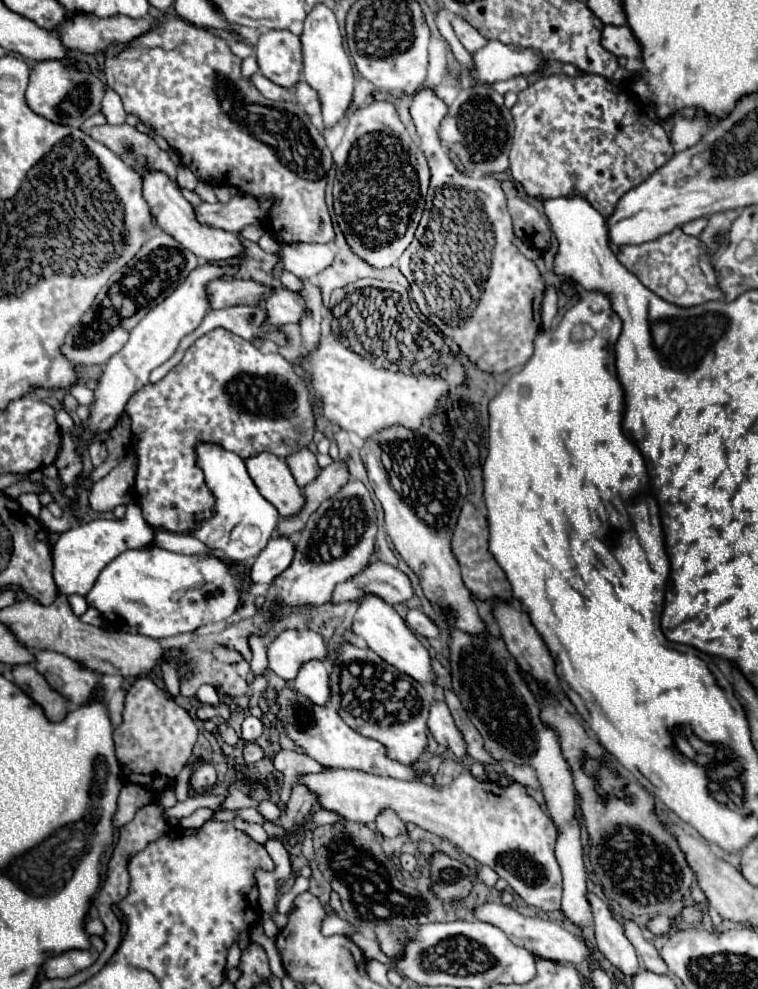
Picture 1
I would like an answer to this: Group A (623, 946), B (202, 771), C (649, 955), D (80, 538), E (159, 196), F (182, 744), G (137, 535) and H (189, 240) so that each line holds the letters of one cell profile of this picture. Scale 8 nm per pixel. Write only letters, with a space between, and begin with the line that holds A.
A
B
C
D G
E H
F

